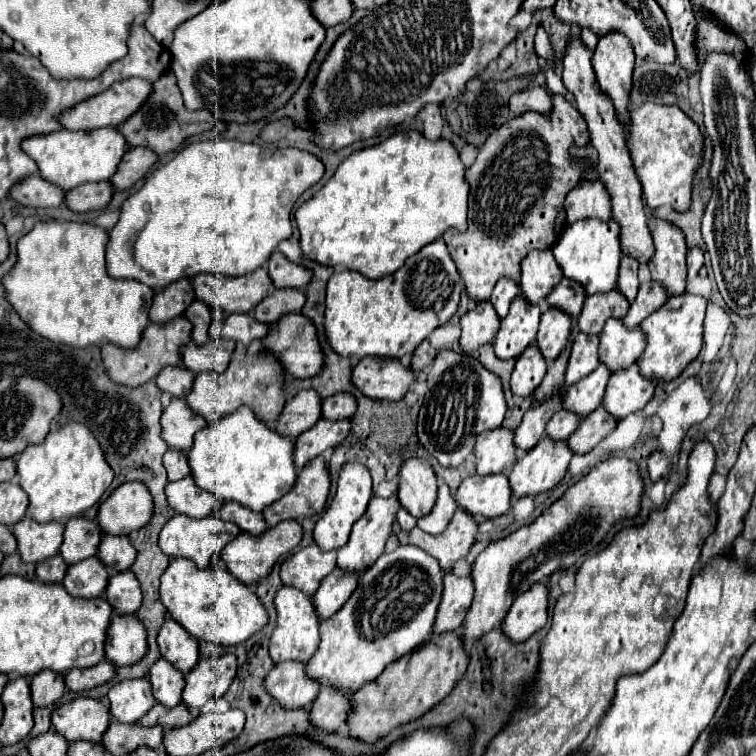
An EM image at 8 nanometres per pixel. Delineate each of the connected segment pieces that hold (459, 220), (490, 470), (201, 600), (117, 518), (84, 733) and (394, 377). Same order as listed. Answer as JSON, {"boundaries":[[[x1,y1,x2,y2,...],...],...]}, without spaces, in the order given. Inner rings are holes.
{"boundaries":[[[418,131,394,133,390,139,354,151,336,169,334,177,296,213,300,245,306,259,326,267,344,267,358,271,366,279,380,279,398,271,404,261,418,253,424,245,438,239,448,229,466,231,468,185,464,181,464,165,458,151,448,141,428,141],[322,233,322,245,312,245,312,235]],[[498,427,492,431,482,431,476,437,476,443,474,443,476,475,486,477,486,475,500,473,506,463,516,461,518,449,514,449,512,437,514,437,514,433,504,427]],[[174,559,160,579,160,601,168,615,178,621,196,641,232,647,260,631,268,613,256,593,232,577,226,569,198,569,188,559]],[[124,483,110,493,98,509,98,527,104,535,128,535,144,527,152,517,152,497,148,489,138,483]],[[78,697,54,709,50,721,52,729,58,735,62,735,68,743,74,741,98,743,102,733,110,725,110,715,102,701]],[[362,359,352,369,352,385,370,399,398,401,412,381,414,373,398,359]]]}

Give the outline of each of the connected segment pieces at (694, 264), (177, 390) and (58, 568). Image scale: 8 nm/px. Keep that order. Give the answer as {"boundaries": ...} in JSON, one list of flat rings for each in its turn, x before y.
{"boundaries":[[[700,247,688,249,688,279,690,281,698,275,702,265,704,265,704,253,702,253,702,249]],[[164,367,156,375,156,385,160,391,170,393,172,397,186,397,194,383,194,375,184,367]],[[54,555,36,565,36,579,42,583,60,583,66,573,66,563,60,555]]]}

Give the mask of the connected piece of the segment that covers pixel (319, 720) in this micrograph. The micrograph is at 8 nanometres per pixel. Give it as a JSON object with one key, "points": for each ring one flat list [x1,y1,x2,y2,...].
{"points":[[322,687,310,707,310,721,322,733,336,733,346,723,350,711,348,693]]}

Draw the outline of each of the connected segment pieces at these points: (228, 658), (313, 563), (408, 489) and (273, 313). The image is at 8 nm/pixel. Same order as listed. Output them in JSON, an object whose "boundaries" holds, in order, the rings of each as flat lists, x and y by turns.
{"boundaries":[[[222,655,222,657,200,659,196,667,184,675,184,691,182,691,182,703,190,707,190,711,200,709,208,699,216,693,218,679,224,679,224,691,230,687,232,679,236,675,236,657,234,655]],[[318,545,290,555,280,567,280,579,288,587,296,587,306,595,314,595,320,581,336,569,336,551,322,551]],[[406,459,400,467,400,483,398,483,398,501,410,515,416,519,428,515,436,503,438,483,432,465,422,459]],[[274,289,258,307,254,309,254,319,260,323,276,323,282,315,300,311,306,297,298,289]]]}

